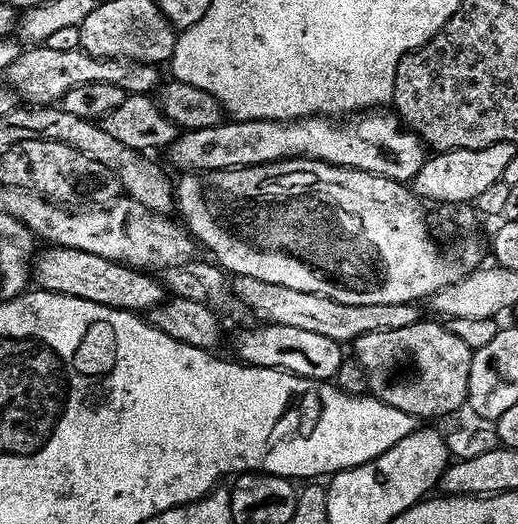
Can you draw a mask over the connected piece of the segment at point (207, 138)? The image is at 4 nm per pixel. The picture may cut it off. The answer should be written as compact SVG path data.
M375 108L341 120L330 116L295 118L293 122L223 120L212 128L182 130L168 147L168 155L178 172L238 170L241 166L265 166L287 158L315 158L318 162L356 168L406 184L420 172L428 150L422 139L402 125L397 113L386 112Z

